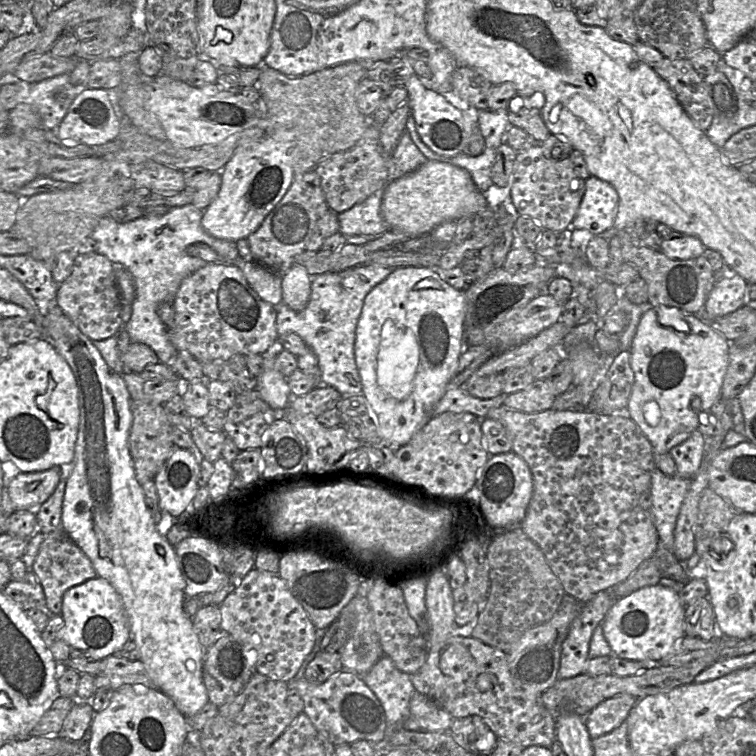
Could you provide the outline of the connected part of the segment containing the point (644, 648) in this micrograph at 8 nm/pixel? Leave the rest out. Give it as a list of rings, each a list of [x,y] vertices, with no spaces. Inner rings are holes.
[[[656,584],[643,587],[616,600],[601,626],[612,654],[646,664],[647,669],[660,666],[659,661],[673,652],[685,636],[686,605],[677,590]]]

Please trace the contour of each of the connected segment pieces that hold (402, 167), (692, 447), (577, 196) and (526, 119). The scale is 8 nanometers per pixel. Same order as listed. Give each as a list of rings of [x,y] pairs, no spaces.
[[[405,128],[398,145],[391,156],[391,167],[389,169],[388,182],[416,170],[427,161],[427,158],[413,143]]]
[[[698,429],[682,443],[674,446],[669,453],[672,455],[677,468],[677,475],[693,479],[703,460],[705,437]]]
[[[539,143],[517,151],[511,176],[510,196],[517,214],[534,220],[543,230],[569,228],[585,192],[585,180],[574,171],[571,160],[549,160]]]
[[[515,98],[511,102],[508,119],[512,126],[525,130],[530,135],[530,139],[536,142],[544,141],[550,134],[540,115],[540,110],[523,107],[521,98],[520,101]]]

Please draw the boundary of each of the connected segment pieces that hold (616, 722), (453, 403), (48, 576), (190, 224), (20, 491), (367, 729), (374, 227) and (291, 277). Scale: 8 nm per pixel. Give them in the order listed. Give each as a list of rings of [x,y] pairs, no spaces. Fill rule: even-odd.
[[[620,694],[599,703],[585,717],[591,739],[618,728],[628,717],[638,699],[630,694]]]
[[[461,387],[446,390],[443,397],[435,405],[433,416],[438,416],[444,412],[468,412],[480,419],[484,419],[490,409],[504,405],[506,396],[507,394],[502,393],[494,398],[479,399],[470,395]]]
[[[63,529],[44,535],[38,554],[32,566],[46,599],[46,610],[49,614],[61,614],[64,593],[71,587],[97,577],[90,559],[72,541]]]
[[[192,204],[172,207],[162,216],[142,216],[130,222],[117,222],[110,215],[100,219],[91,237],[96,241],[96,252],[106,256],[113,264],[121,264],[132,274],[135,298],[131,319],[124,329],[131,342],[149,346],[163,364],[169,364],[178,352],[169,338],[169,329],[160,319],[157,308],[161,303],[173,302],[181,282],[208,263],[199,256],[190,256],[186,247],[194,243],[210,246],[226,263],[240,259],[235,242],[211,236],[201,225],[203,210]]]
[[[61,467],[44,471],[21,472],[8,483],[7,489],[15,510],[34,510],[54,492],[61,480]]]
[[[342,670],[322,684],[312,684],[305,677],[289,681],[288,688],[295,688],[304,701],[304,711],[313,725],[335,746],[351,745],[366,740],[376,745],[386,737],[386,716],[384,709],[362,677]]]
[[[384,188],[377,190],[362,203],[338,213],[339,231],[345,236],[380,235],[389,230],[381,214]]]
[[[294,263],[282,275],[282,303],[296,312],[304,310],[310,299],[311,281],[306,268]]]

